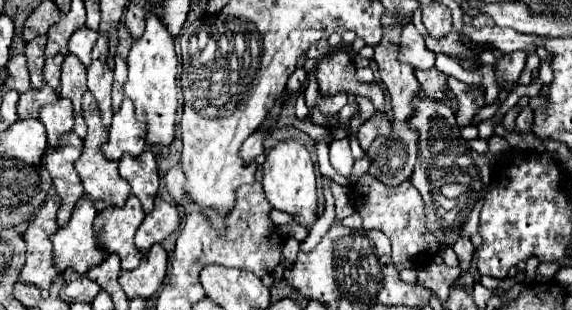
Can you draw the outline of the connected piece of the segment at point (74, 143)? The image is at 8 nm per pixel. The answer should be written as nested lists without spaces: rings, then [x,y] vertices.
[[[69,131],[69,133],[61,135],[57,147],[47,149],[47,153],[43,155],[45,169],[49,171],[53,185],[57,189],[57,193],[61,195],[61,207],[57,213],[59,225],[65,225],[69,221],[75,203],[85,193],[83,183],[73,165],[77,161],[77,157],[81,155],[81,149],[83,149],[81,137],[73,131]]]

